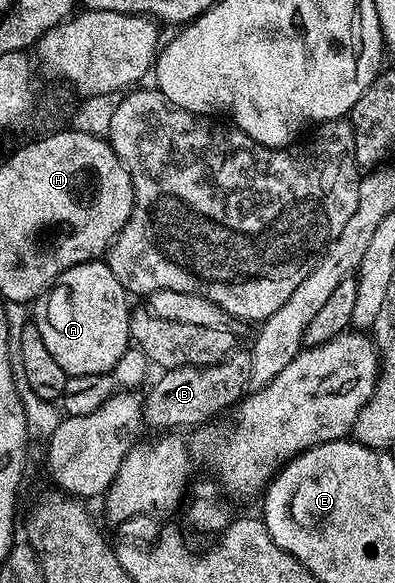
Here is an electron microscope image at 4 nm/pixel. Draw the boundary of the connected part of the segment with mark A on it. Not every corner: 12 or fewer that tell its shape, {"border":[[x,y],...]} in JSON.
{"border":[[108,261],[67,268],[35,325],[65,374],[131,349],[131,295]]}

